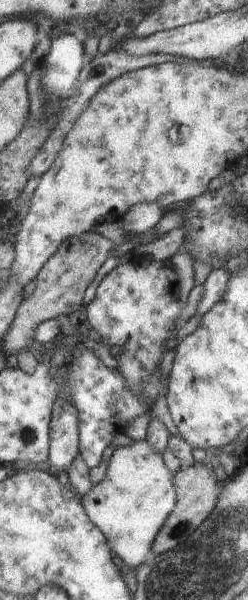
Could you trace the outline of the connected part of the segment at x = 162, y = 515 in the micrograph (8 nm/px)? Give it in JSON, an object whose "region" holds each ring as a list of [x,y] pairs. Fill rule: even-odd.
{"region":[[[134,439],[130,446],[116,448],[108,463],[105,479],[101,483],[93,485],[90,491],[83,496],[83,505],[87,517],[99,526],[109,547],[127,566],[137,569],[152,555],[151,546],[155,541],[156,533],[176,504],[176,491],[173,487],[174,474],[167,469],[162,454],[152,450],[152,447],[145,440],[137,441]]]}

